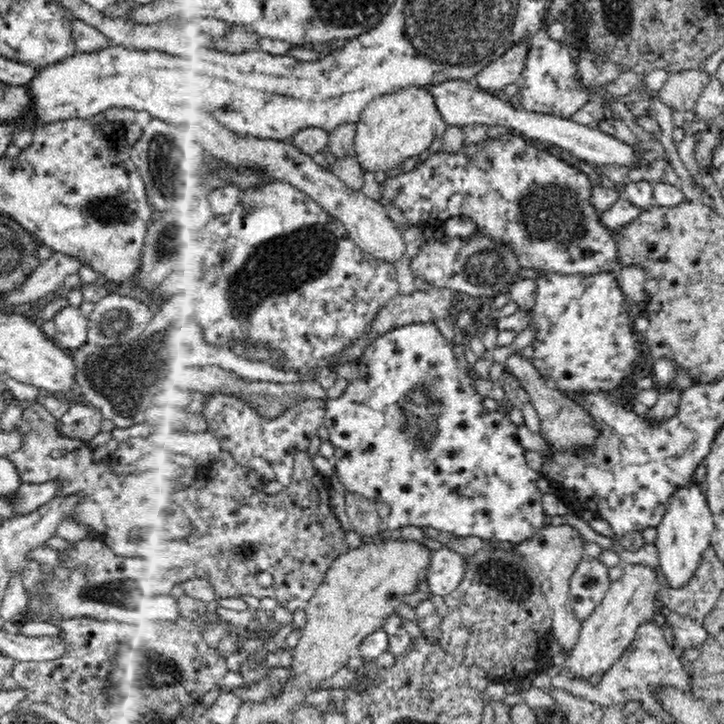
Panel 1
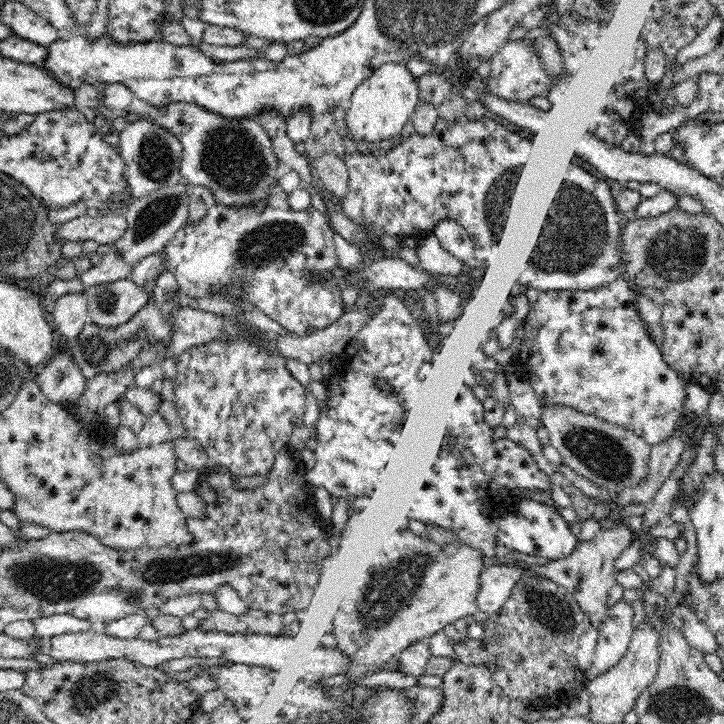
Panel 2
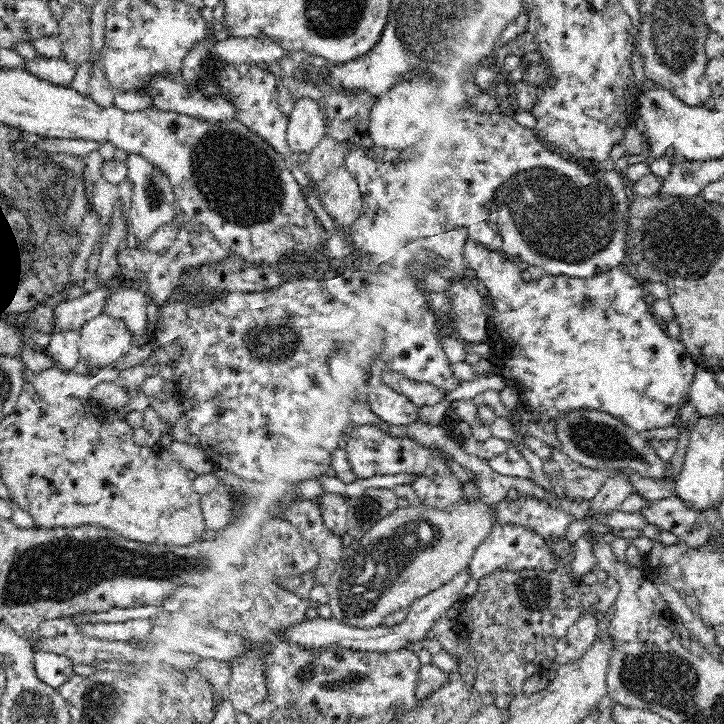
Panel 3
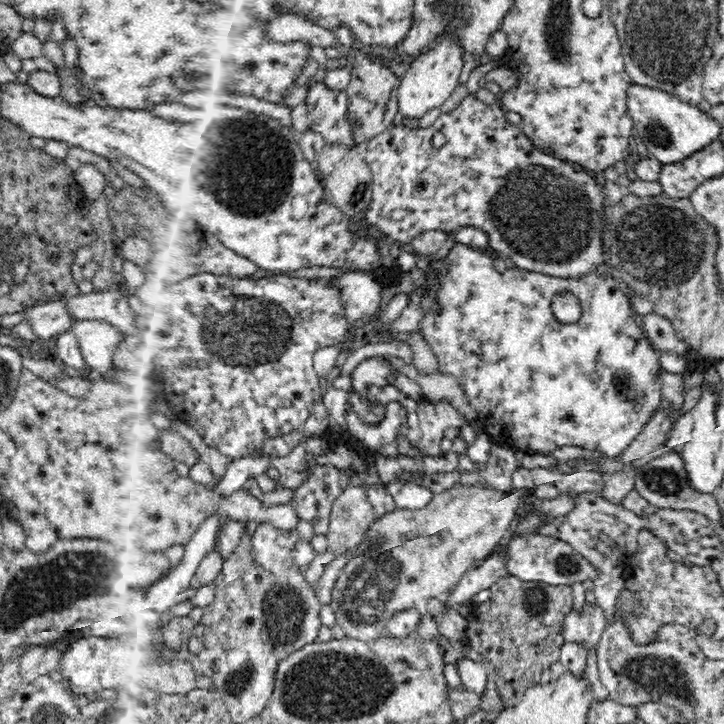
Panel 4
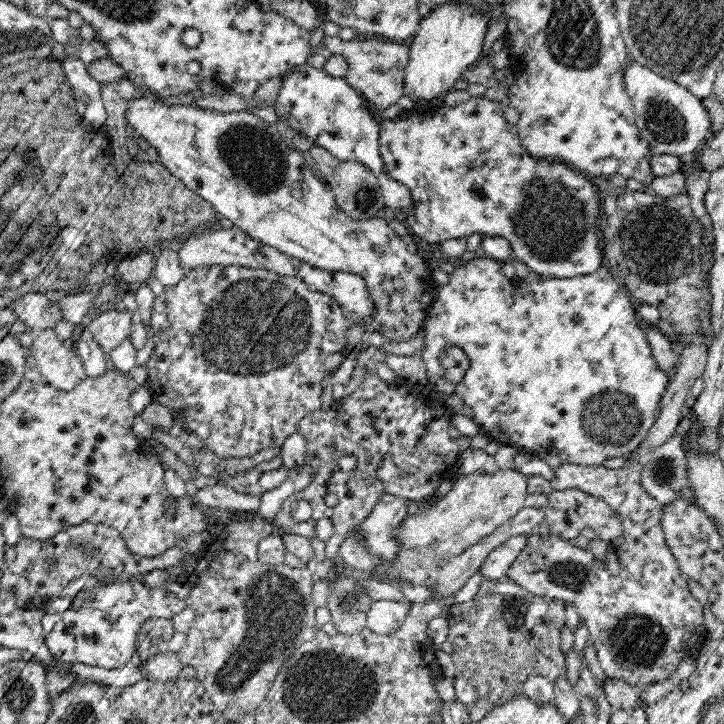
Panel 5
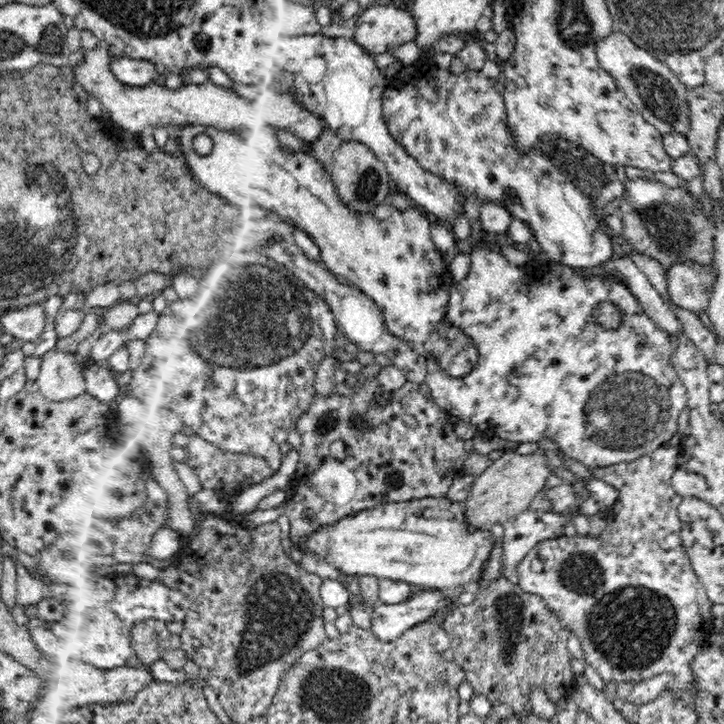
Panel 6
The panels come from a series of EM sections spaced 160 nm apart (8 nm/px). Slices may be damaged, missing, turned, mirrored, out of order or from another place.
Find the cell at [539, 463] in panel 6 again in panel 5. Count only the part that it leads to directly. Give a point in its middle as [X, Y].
[477, 505]

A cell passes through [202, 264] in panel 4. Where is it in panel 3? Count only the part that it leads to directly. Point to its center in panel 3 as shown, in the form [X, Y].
[196, 245]

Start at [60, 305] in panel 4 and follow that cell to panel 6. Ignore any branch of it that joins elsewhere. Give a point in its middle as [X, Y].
[28, 324]

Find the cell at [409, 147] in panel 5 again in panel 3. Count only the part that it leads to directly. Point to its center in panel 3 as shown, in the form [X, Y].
[560, 208]

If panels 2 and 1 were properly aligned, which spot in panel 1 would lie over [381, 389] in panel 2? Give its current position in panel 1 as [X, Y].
[400, 392]

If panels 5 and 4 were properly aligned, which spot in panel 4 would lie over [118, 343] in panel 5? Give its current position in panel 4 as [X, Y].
[104, 350]

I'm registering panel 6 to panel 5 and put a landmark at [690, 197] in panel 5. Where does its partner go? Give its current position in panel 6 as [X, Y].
[701, 187]

